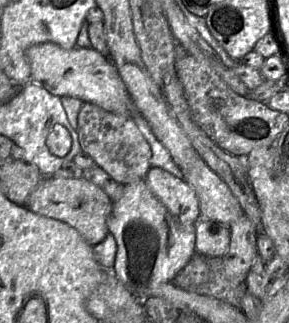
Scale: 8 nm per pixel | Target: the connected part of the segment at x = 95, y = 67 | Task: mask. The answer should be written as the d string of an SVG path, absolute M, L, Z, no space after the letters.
M45 42L29 47L25 56L31 68L30 81L51 94L59 97L75 97L116 114L132 117L134 104L117 67L111 59L92 47L75 47L67 50L55 43Z

